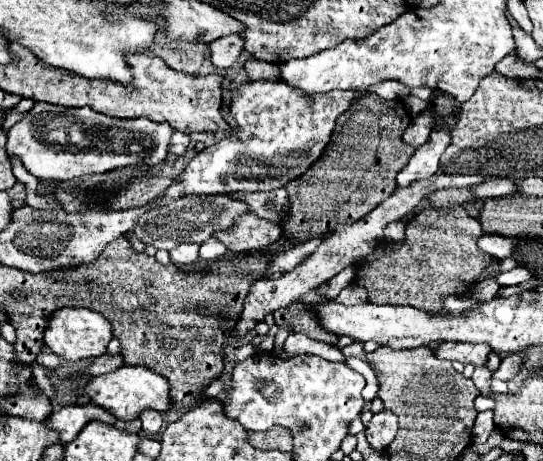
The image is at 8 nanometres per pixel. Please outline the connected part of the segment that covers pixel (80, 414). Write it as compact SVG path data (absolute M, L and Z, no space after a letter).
M88 403L82 407L76 405L68 405L62 407L58 413L52 413L48 419L48 425L52 425L54 429L60 431L60 443L70 443L76 439L76 435L82 431L84 425L88 425L90 421L102 421L102 423L114 423L114 415L110 415L110 411Z

